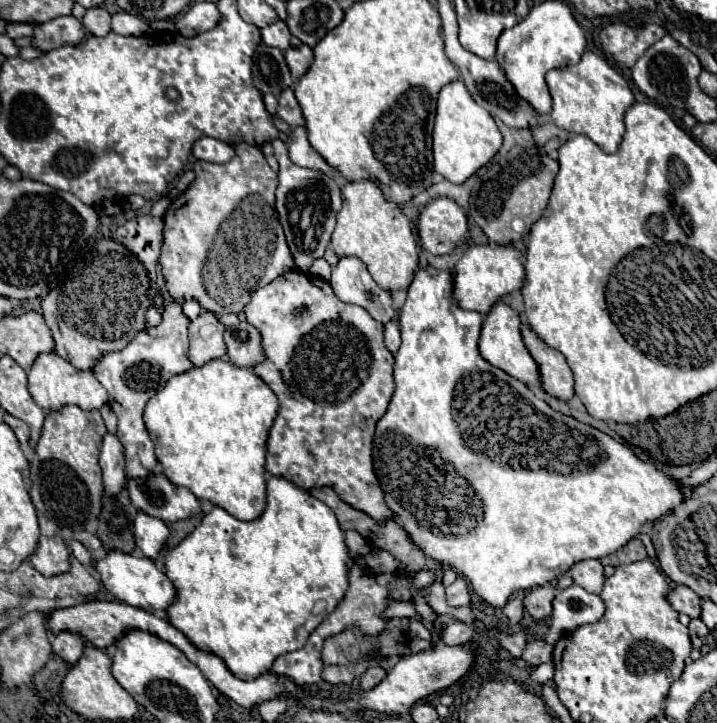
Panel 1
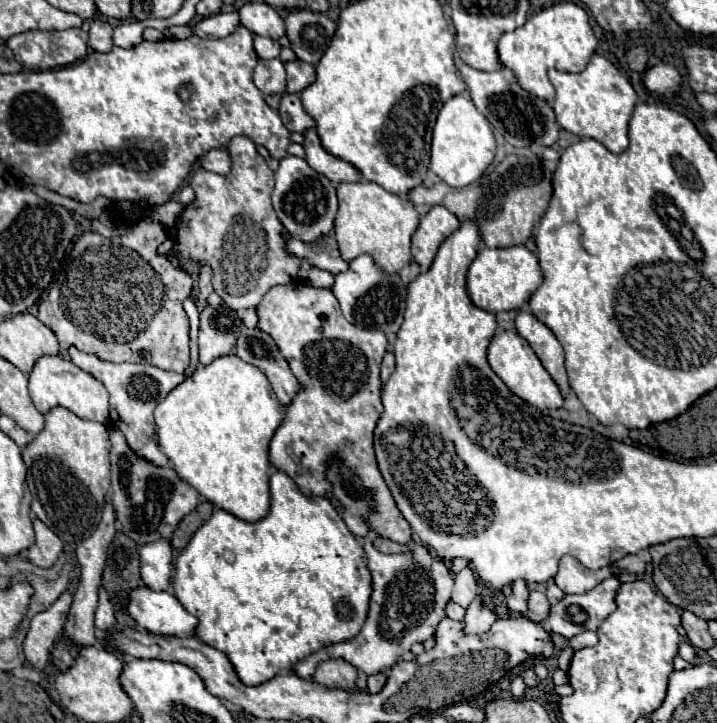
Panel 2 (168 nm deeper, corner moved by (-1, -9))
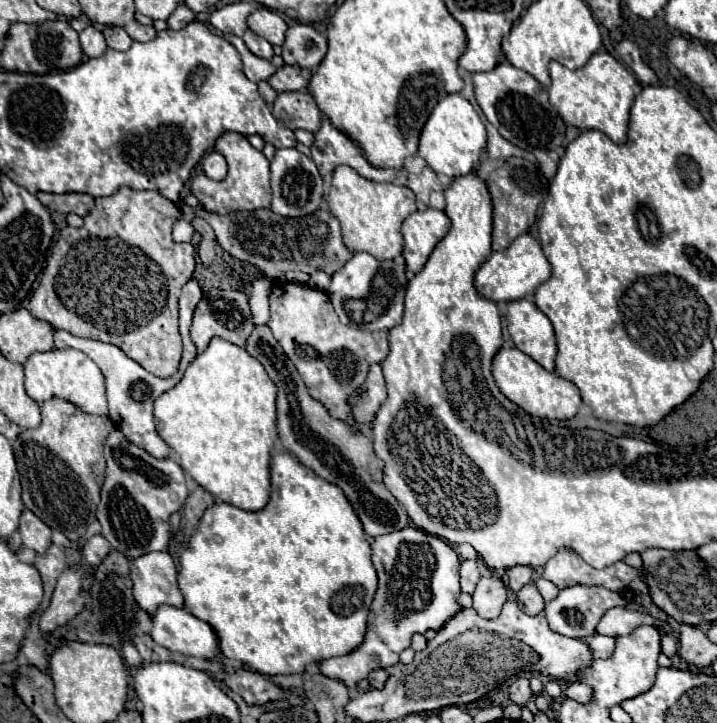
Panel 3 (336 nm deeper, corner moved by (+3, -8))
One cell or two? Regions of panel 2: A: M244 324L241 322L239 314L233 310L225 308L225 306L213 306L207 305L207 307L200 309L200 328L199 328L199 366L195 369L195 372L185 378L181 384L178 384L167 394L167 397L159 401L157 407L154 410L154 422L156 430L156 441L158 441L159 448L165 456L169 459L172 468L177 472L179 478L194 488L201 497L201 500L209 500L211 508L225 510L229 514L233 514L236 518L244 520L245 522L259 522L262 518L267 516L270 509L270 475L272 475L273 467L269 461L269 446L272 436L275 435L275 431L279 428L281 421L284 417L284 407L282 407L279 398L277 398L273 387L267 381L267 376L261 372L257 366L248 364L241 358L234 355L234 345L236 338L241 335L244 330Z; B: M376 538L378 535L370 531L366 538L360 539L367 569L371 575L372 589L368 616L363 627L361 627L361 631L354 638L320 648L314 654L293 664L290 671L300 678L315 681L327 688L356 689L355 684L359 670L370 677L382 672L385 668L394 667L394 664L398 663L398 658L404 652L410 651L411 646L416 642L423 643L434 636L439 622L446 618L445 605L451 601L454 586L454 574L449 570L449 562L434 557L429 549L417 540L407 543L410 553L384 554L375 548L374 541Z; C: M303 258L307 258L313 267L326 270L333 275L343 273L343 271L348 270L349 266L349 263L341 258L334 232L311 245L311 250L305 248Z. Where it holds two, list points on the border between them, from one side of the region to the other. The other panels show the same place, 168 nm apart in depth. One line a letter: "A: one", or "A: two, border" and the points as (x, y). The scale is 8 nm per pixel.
A: two, border (233, 354), (222, 355), (206, 365), (199, 365)
B: two, border (357, 671), (346, 659), (341, 657), (329, 658), (322, 660), (316, 666), (312, 679)
C: one

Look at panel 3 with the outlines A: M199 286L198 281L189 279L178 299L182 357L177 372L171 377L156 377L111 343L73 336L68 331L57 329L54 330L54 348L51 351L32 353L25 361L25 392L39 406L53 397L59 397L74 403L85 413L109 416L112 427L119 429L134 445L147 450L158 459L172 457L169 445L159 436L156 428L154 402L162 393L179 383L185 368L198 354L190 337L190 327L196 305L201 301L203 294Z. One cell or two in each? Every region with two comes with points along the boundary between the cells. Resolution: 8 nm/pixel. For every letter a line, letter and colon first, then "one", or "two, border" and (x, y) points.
A: two, border (54, 348), (70, 346), (82, 350), (96, 365), (103, 376), (108, 415)

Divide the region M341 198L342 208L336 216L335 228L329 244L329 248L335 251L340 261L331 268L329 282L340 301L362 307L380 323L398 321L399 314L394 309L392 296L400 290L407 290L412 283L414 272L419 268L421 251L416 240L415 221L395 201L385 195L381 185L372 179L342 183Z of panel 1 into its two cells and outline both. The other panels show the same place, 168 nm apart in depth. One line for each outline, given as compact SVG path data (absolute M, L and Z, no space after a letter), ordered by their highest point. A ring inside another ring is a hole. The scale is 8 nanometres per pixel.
M372 179L347 181L341 185L342 208L336 216L334 232L331 235L329 248L335 251L339 258L358 257L366 264L370 275L380 287L393 293L407 290L412 283L414 272L419 268L418 242L415 233L415 221L404 209L389 196L384 194L381 185Z
M342 257L334 268L331 268L331 279L329 279L336 296L340 301L349 303L350 305L357 305L366 310L372 318L380 323L387 323L389 321L398 321L399 314L394 309L392 296L395 294L391 291L387 291L374 281L372 275L370 275L366 264L363 263L358 257Z

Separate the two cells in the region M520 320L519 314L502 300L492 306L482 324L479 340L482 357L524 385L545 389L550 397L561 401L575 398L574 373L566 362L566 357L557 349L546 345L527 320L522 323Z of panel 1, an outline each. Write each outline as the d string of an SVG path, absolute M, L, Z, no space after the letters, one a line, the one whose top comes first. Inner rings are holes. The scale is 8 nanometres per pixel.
M502 300L498 301L485 315L479 340L479 350L482 357L494 367L509 373L510 376L518 379L526 386L541 388L540 368L524 344L520 320L520 316L515 310L513 311Z
M527 320L521 323L521 335L528 351L538 362L541 389L545 389L550 397L561 401L575 398L574 373L566 362L566 357L557 349L546 345Z

